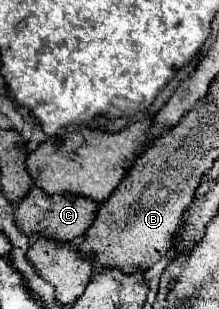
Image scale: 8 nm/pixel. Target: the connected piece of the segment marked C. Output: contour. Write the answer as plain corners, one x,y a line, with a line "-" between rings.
31,187
31,191
25,195
25,199
21,199
17,205
17,225
21,225
21,229
25,229
25,233
33,233
33,235
49,233
49,235
61,237
61,241
75,241
95,221
99,207
101,207
101,203
97,203
89,197
83,197
83,195
73,195
73,193
47,195
39,187

